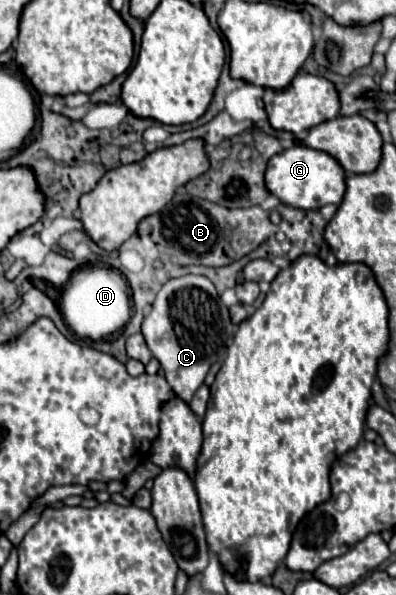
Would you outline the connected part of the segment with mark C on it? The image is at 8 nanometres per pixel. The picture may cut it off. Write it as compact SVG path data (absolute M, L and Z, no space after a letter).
M206 276L170 278L152 304L152 312L142 320L142 334L152 356L160 362L174 394L190 404L198 386L202 386L206 372L214 362L226 356L228 342L234 336L228 308L220 300L214 284Z

